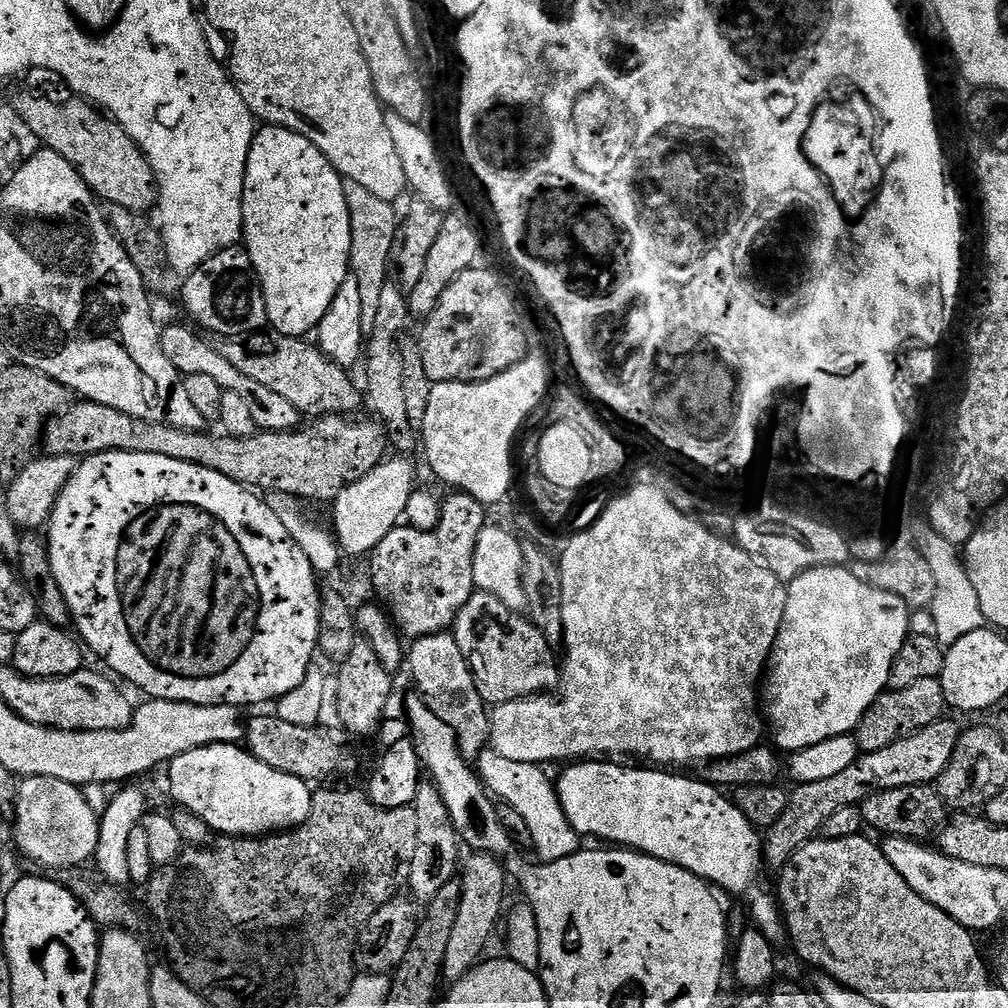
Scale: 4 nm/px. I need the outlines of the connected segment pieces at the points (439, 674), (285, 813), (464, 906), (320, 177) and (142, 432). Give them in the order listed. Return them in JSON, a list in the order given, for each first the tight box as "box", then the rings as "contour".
[{"box":[406,631,490,762],"contour":[[[451,631],[434,633],[432,636],[418,637],[411,641],[406,652],[406,669],[416,683],[415,691],[420,699],[450,726],[456,735],[458,750],[469,762],[479,761],[481,752],[489,743],[490,712],[486,701],[478,694],[474,674],[458,646]]]},{"box":[166,744,313,838],"contour":[[[207,744],[198,750],[190,750],[186,754],[175,756],[175,758],[167,765],[166,771],[168,771],[168,788],[172,791],[173,798],[177,800],[175,803],[186,811],[193,812],[198,818],[202,818],[202,822],[206,822],[206,826],[212,829],[213,833],[216,834],[239,836],[241,838],[259,838],[269,834],[287,832],[297,828],[300,824],[304,824],[312,809],[313,789],[310,787],[309,781],[300,780],[297,776],[279,772],[270,766],[266,766],[262,762],[258,762],[258,758],[254,758],[247,750],[236,744]]]},{"box":[443,854,506,982],"contour":[[[472,854],[463,861],[462,871],[459,873],[458,879],[460,889],[462,890],[462,898],[458,906],[458,916],[454,921],[454,930],[450,934],[450,943],[446,946],[446,958],[444,959],[443,979],[448,982],[461,980],[467,972],[471,972],[477,964],[485,959],[484,947],[488,944],[488,939],[492,936],[492,931],[496,928],[496,923],[501,923],[502,909],[504,904],[504,880],[506,881],[506,873],[504,865],[494,856],[485,856],[483,854]]]},{"box":[242,126,350,337],"contour":[[[264,126],[255,133],[250,146],[250,154],[246,162],[246,174],[244,175],[244,193],[242,194],[242,218],[244,219],[243,247],[248,257],[252,259],[252,265],[256,271],[258,282],[262,286],[262,294],[266,302],[266,314],[271,331],[281,332],[287,336],[307,337],[308,331],[319,329],[326,310],[330,310],[330,302],[338,294],[342,282],[349,276],[350,269],[350,210],[346,206],[346,194],[344,193],[344,177],[336,171],[336,167],[329,162],[318,150],[314,142],[310,142],[302,134],[298,134],[289,128],[277,128],[275,126]]]},{"box":[42,400,390,502],"contour":[[[92,400],[76,403],[45,423],[42,448],[47,455],[83,458],[95,452],[162,454],[162,458],[174,458],[226,474],[226,478],[245,488],[264,494],[294,496],[300,502],[335,501],[346,486],[358,482],[358,478],[366,478],[370,470],[378,467],[385,459],[384,451],[390,448],[383,426],[372,418],[317,416],[290,432],[260,430],[250,438],[234,438],[227,434],[207,436],[204,430],[191,432],[162,422],[146,422]]]}]

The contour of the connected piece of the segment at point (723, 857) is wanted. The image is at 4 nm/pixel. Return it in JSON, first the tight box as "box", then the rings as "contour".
{"box":[554,758,764,896],"contour":[[[600,758],[569,763],[565,767],[568,769],[554,780],[562,810],[581,838],[597,836],[600,840],[621,844],[624,850],[643,852],[694,874],[721,893],[744,896],[755,886],[764,858],[761,833],[748,821],[746,814],[742,814],[740,807],[724,797],[727,795],[721,789],[699,778],[675,776],[672,770],[657,770],[652,766],[623,768],[620,764],[604,763],[608,762]]]}

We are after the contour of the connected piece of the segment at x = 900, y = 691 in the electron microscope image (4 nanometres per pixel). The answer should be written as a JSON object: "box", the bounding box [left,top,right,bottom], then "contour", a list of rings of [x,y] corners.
{"box":[854,678,945,753],"contour":[[[922,678],[922,682],[914,682],[914,686],[885,690],[860,719],[860,725],[854,733],[856,747],[861,753],[882,750],[885,746],[898,742],[898,738],[930,726],[941,719],[945,712],[943,688],[937,678]]]}

